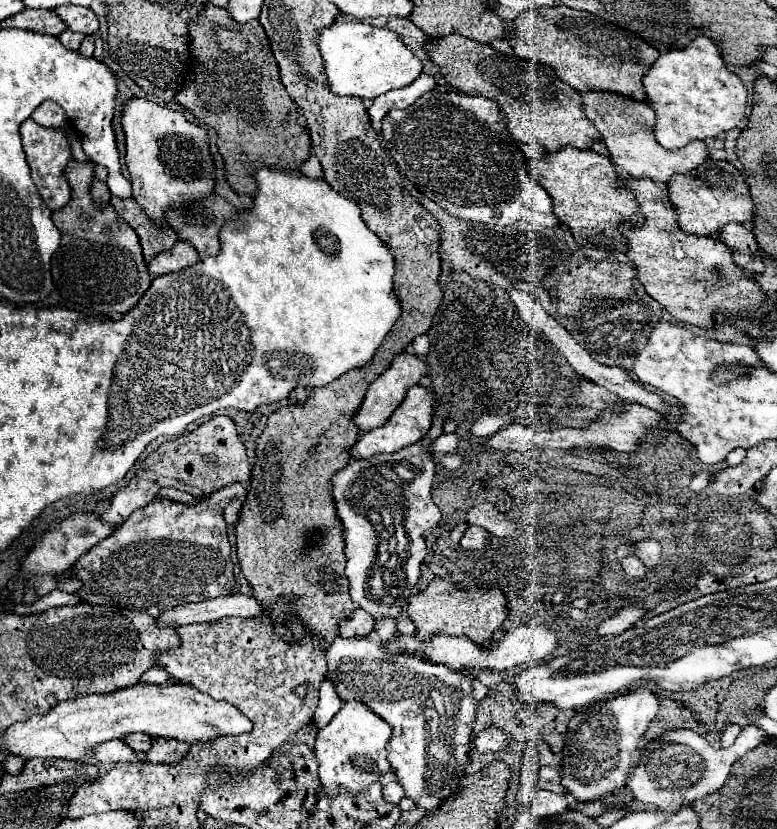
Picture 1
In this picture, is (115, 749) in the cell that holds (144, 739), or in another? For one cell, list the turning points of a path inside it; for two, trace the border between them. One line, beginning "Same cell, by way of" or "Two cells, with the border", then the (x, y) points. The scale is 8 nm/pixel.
Two cells, with the border (121, 739), (130, 748), (132, 748), (132, 750), (136, 754), (144, 754)

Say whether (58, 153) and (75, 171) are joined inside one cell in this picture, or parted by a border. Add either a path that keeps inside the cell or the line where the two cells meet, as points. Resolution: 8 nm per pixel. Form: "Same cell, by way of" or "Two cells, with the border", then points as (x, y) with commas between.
Two cells, with the border (51, 211), (63, 208), (70, 201), (71, 188), (65, 177), (65, 169), (68, 162), (73, 159)

